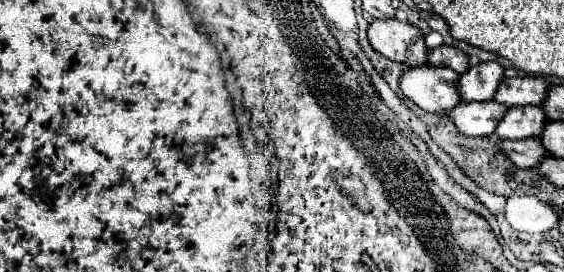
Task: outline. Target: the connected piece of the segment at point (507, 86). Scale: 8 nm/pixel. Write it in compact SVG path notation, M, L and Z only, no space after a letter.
M504 77L502 85L498 85L496 99L512 99L512 101L498 101L508 107L512 105L540 105L546 97L548 81L542 77Z

